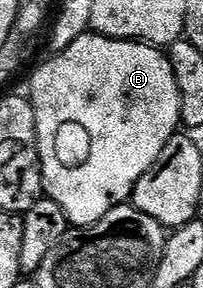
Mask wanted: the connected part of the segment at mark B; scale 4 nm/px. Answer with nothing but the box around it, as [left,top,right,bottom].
[29,33,180,229]

